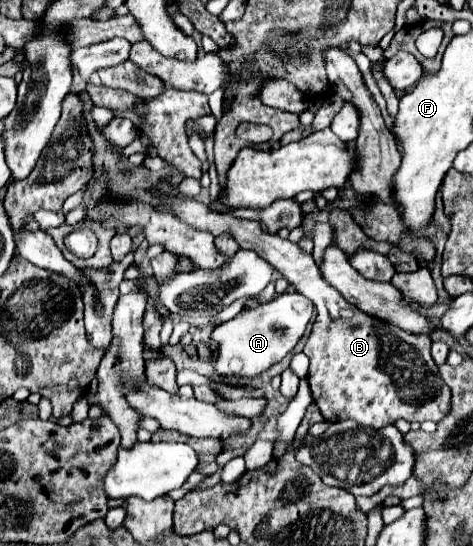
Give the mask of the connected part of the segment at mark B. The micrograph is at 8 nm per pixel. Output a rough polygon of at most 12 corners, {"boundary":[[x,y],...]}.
{"boundary":[[151,195],[231,233],[315,305],[303,353],[325,421],[441,421],[427,335],[355,309],[309,253],[257,221]]}

